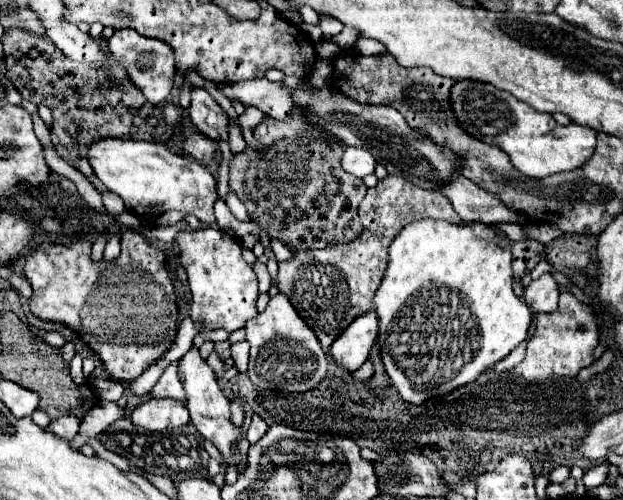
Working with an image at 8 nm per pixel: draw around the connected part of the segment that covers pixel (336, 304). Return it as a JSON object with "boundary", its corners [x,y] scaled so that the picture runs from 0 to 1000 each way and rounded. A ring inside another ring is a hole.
{"boundary":[[[623,350],[607,362],[604,374],[591,378],[587,394],[575,410],[575,430],[581,442],[581,466],[571,482],[555,490],[526,490],[520,498],[494,498],[485,518],[472,514],[472,526],[449,526],[440,558],[446,582],[465,598],[523,702],[575,630],[597,618],[597,594],[604,590],[623,534],[623,490],[632,482],[636,466],[642,466],[642,454],[665,438],[745,446],[706,382],[668,374],[636,350]]]}

